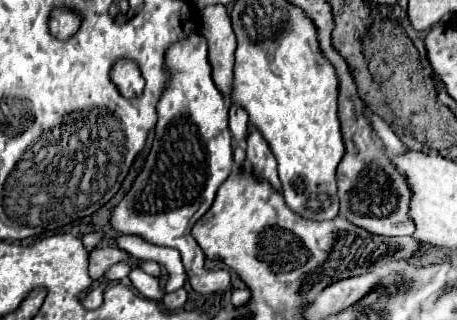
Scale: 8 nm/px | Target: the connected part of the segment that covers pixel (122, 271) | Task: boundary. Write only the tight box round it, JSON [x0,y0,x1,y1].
[104,262,132,282]

